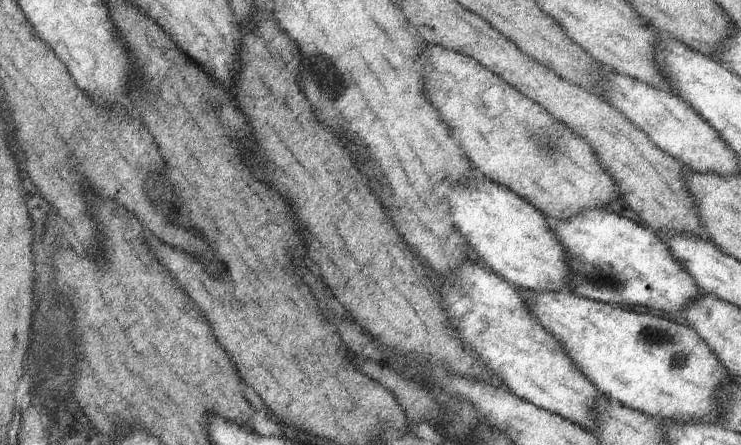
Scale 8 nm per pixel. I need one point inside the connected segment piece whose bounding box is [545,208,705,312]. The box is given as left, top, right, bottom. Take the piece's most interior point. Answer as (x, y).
(615, 260)

